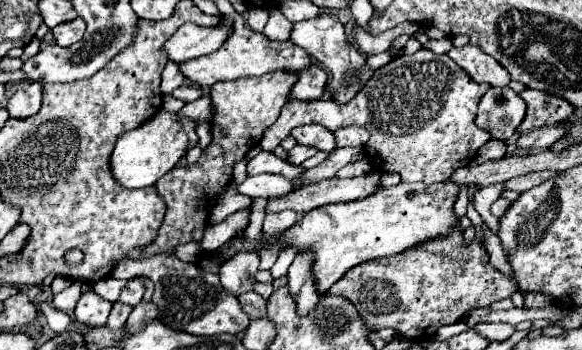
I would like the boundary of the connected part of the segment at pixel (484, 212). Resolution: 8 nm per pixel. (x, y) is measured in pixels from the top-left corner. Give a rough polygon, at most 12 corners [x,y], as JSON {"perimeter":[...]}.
{"perimeter":[[495,184],[475,194],[475,208],[493,234],[499,234],[499,218],[489,208],[505,190]]}

